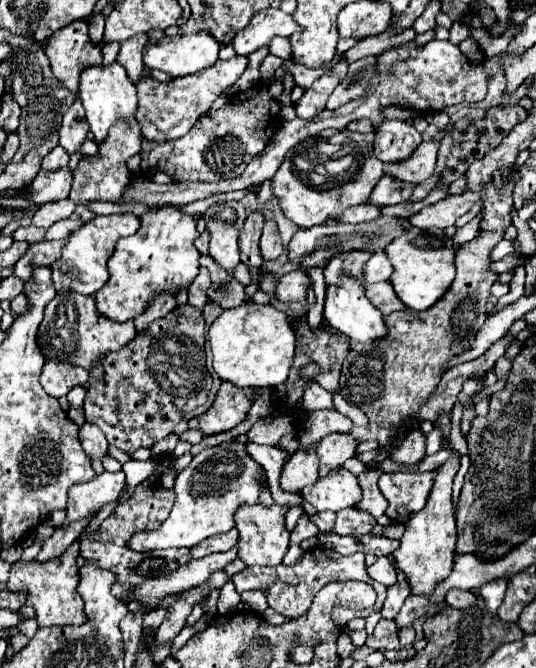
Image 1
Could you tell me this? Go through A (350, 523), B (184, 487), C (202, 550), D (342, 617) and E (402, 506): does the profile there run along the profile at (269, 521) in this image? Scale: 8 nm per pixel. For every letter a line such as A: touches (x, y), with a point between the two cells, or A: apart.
A: apart
B: touches (238, 507)
C: touches (237, 535)
D: touches (265, 564)
E: apart

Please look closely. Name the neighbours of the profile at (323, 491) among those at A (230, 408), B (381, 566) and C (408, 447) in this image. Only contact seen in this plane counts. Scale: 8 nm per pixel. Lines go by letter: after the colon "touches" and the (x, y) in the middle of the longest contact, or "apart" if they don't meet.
A: apart
B: apart
C: apart

